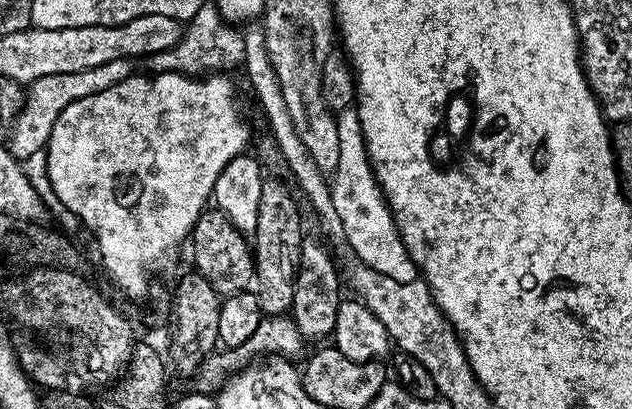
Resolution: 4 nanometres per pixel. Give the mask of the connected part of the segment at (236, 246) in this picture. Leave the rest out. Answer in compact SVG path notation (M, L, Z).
M217 207L207 208L199 215L188 238L188 245L194 248L193 268L204 279L208 279L208 283L212 283L220 295L233 295L251 288L255 280L251 246Z

